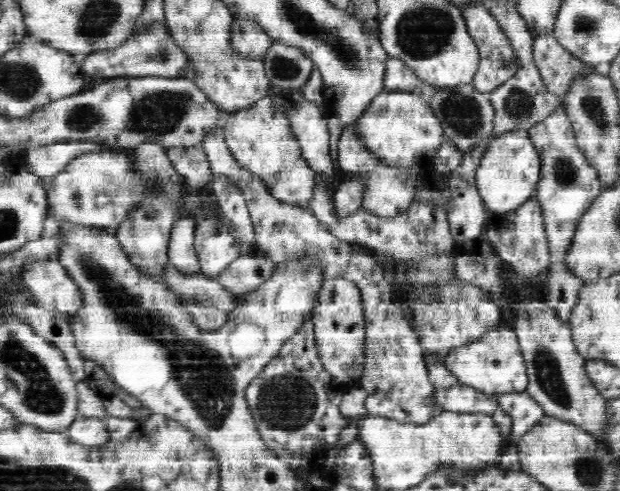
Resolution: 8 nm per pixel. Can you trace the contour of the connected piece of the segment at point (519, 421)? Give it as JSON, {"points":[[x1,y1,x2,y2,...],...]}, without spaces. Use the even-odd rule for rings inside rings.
{"points":[[520,391,519,393,506,393,498,394,497,398,502,412,506,412,510,418,512,418,512,430,511,437,508,439,510,446,519,442,520,438,532,430,533,426,536,426,537,422,545,415,545,412,536,402,532,395,527,391],[515,439,515,441,512,441]]}

